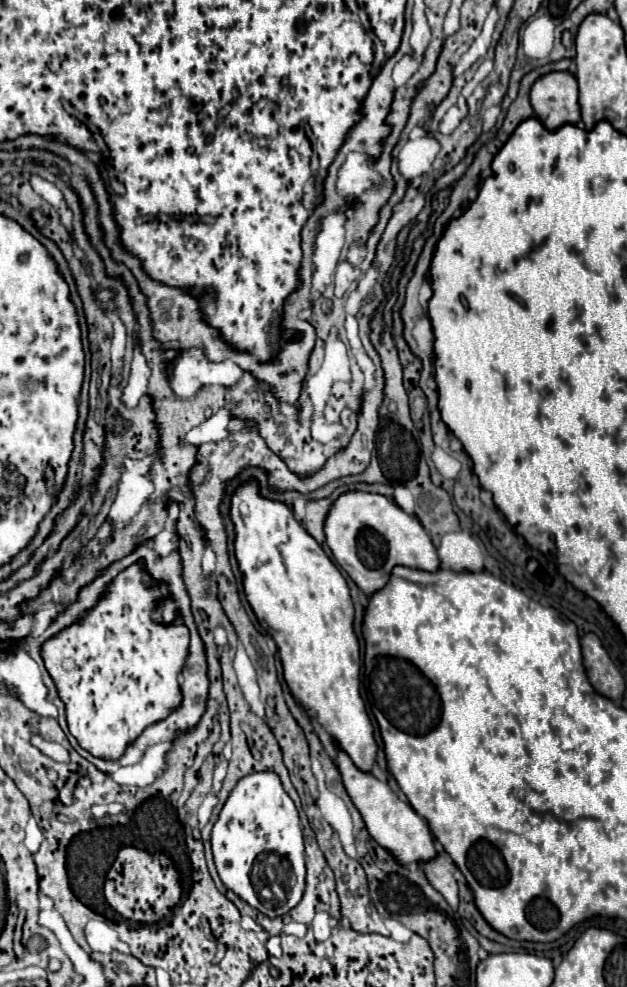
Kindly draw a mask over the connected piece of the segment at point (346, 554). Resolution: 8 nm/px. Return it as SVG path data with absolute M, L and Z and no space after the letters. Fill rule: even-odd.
M348 492L340 496L326 518L324 530L336 562L366 596L372 596L386 586L394 566L408 566L426 572L440 570L440 558L426 530L414 516L406 514L386 496L368 492Z

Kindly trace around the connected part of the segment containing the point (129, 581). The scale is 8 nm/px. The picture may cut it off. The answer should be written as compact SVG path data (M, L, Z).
M144 560L122 570L108 586L104 596L94 608L80 616L80 622L60 630L42 644L42 660L56 684L58 696L66 706L66 722L70 734L78 744L96 758L118 760L130 742L134 742L142 730L170 716L182 704L182 690L178 676L188 658L190 634L178 616L172 624L162 624L152 618L156 606L166 598L164 584L154 580L144 566Z

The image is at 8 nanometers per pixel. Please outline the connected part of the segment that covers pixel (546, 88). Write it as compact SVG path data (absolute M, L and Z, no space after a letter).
M552 72L538 78L530 92L536 118L548 128L558 130L564 124L580 120L578 84L570 72Z

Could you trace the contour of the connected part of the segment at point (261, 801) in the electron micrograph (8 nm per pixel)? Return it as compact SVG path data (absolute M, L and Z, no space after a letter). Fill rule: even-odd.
M260 772L250 774L248 778L242 778L236 784L236 790L228 796L218 822L212 828L212 852L216 870L220 874L220 880L228 890L238 894L244 902L248 902L252 908L262 912L268 918L284 916L288 914L304 894L306 886L306 868L304 868L304 838L300 828L300 818L294 802L280 786L280 778L272 772ZM254 868L254 882L248 878L248 870Z

